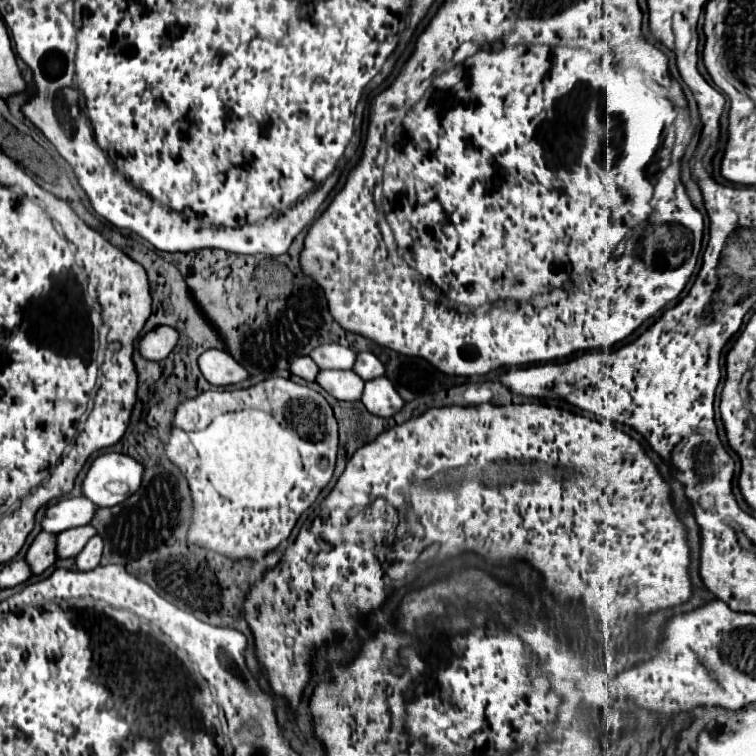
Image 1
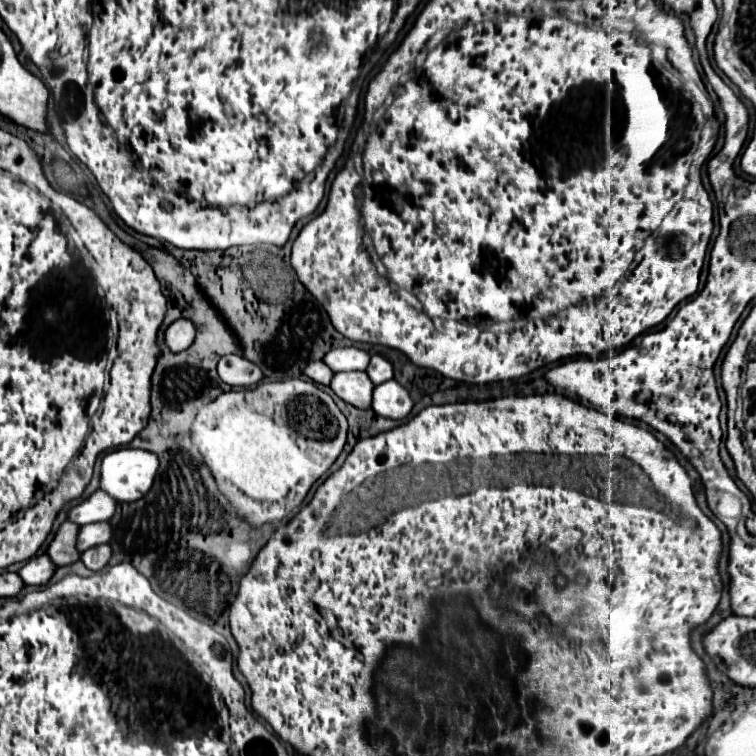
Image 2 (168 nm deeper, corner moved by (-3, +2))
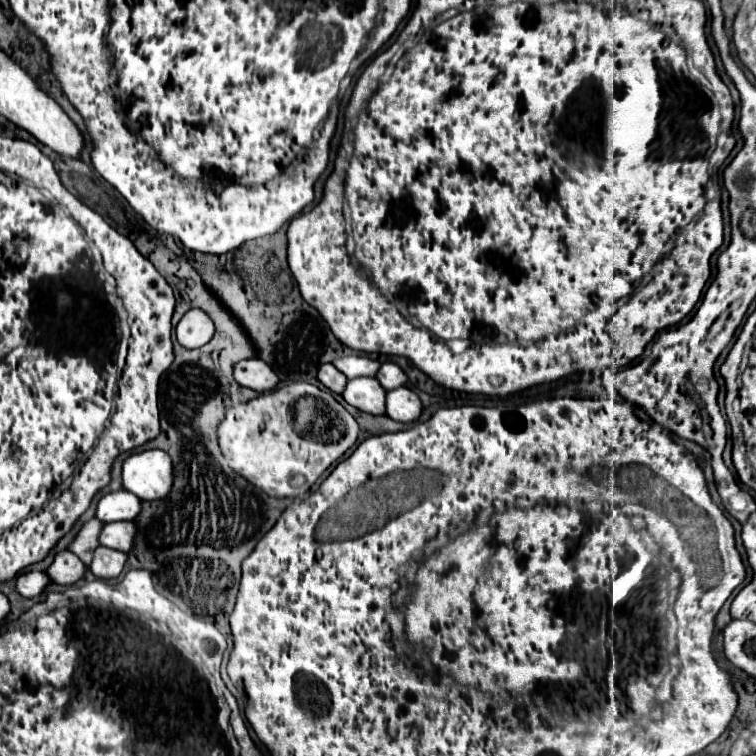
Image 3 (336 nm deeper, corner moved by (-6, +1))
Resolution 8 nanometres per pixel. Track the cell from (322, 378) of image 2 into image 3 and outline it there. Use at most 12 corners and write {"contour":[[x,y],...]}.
{"contour":[[331,363],[319,367],[317,379],[333,393],[345,389],[347,377]]}

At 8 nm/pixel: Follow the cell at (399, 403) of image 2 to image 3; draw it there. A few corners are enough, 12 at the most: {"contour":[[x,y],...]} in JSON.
{"contour":[[397,387],[387,391],[387,417],[411,423],[421,415],[419,397]]}

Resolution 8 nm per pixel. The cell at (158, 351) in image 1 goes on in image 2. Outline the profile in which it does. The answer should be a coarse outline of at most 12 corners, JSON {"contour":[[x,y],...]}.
{"contour":[[186,318],[166,330],[166,344],[172,352],[190,348],[196,326]]}

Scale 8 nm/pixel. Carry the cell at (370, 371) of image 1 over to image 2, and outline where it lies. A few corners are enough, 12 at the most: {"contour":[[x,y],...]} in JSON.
{"contour":[[372,356],[370,380],[378,386],[394,376],[392,364],[382,356]]}

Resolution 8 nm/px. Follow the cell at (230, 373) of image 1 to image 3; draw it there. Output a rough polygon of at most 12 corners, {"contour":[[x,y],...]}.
{"contour":[[253,357],[235,363],[235,381],[257,393],[277,385],[271,367]]}

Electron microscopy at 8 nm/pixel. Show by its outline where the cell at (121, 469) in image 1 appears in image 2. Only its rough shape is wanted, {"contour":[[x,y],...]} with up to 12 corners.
{"contour":[[120,448],[102,460],[100,488],[118,502],[152,488],[158,456]]}

